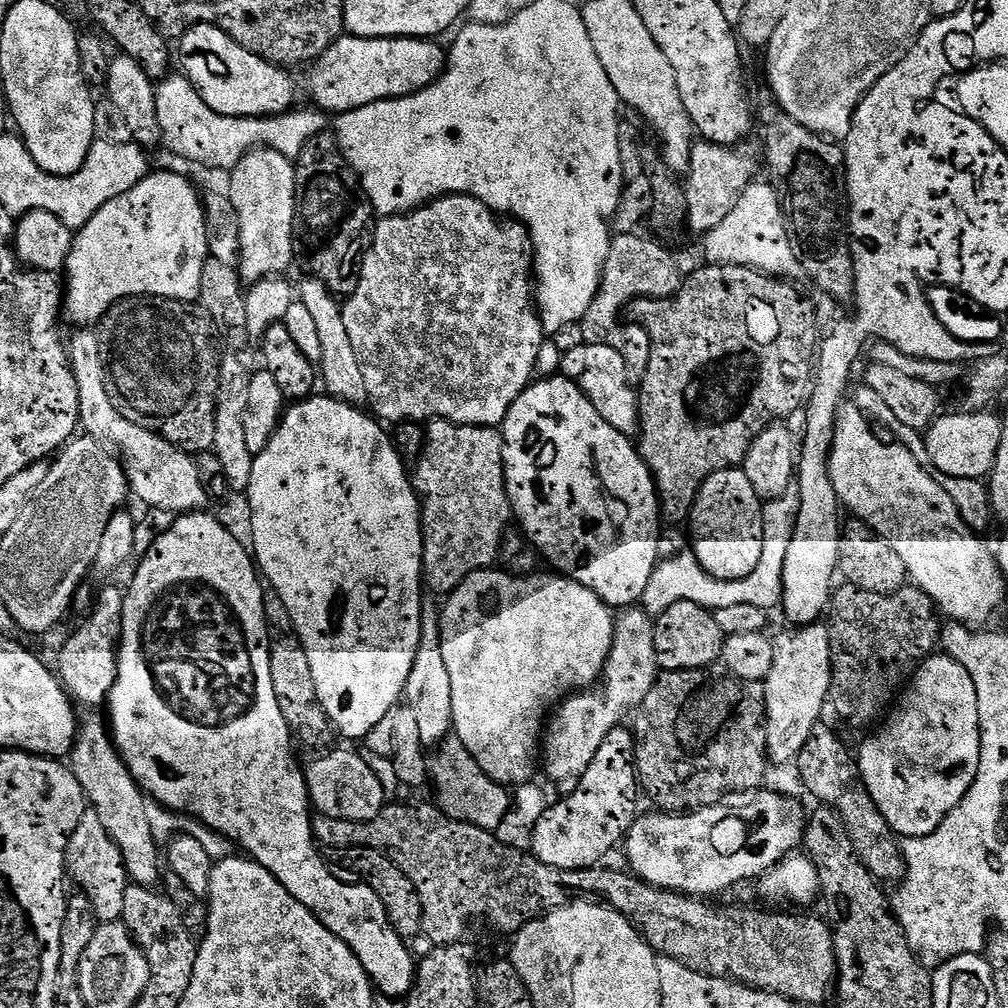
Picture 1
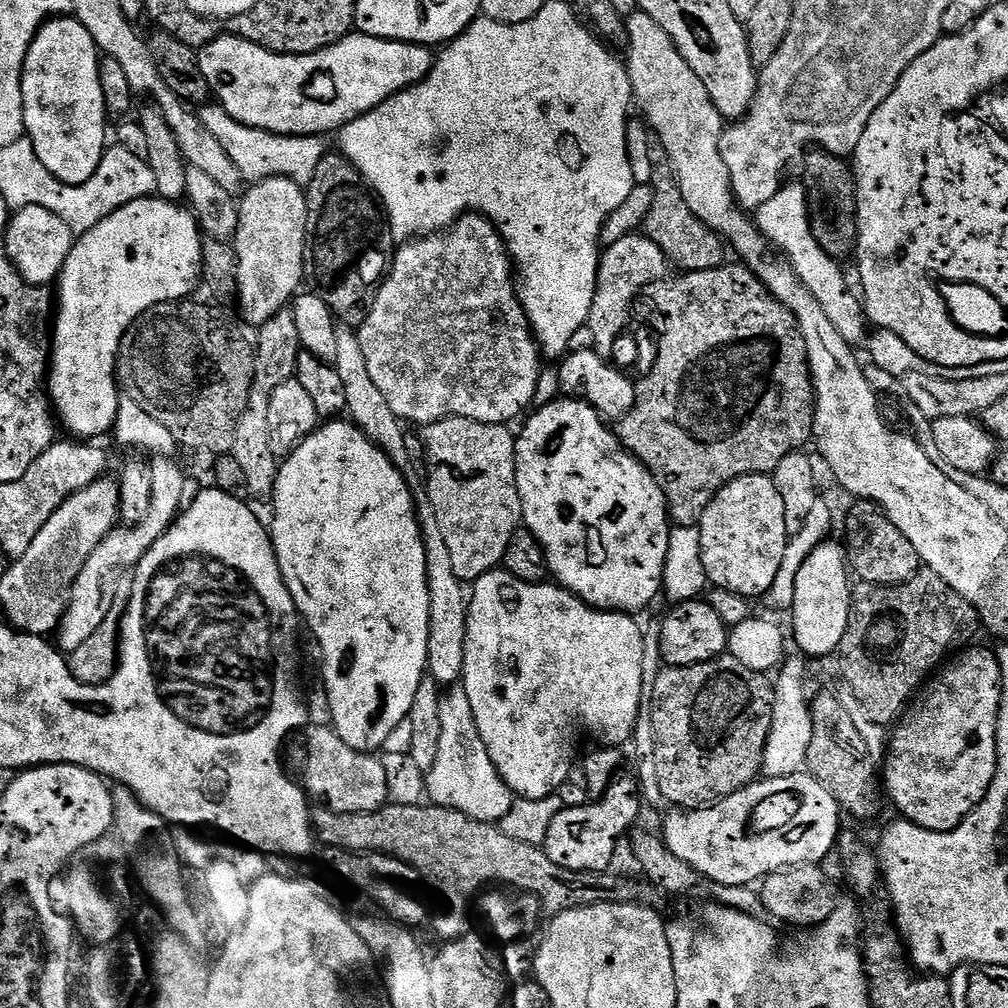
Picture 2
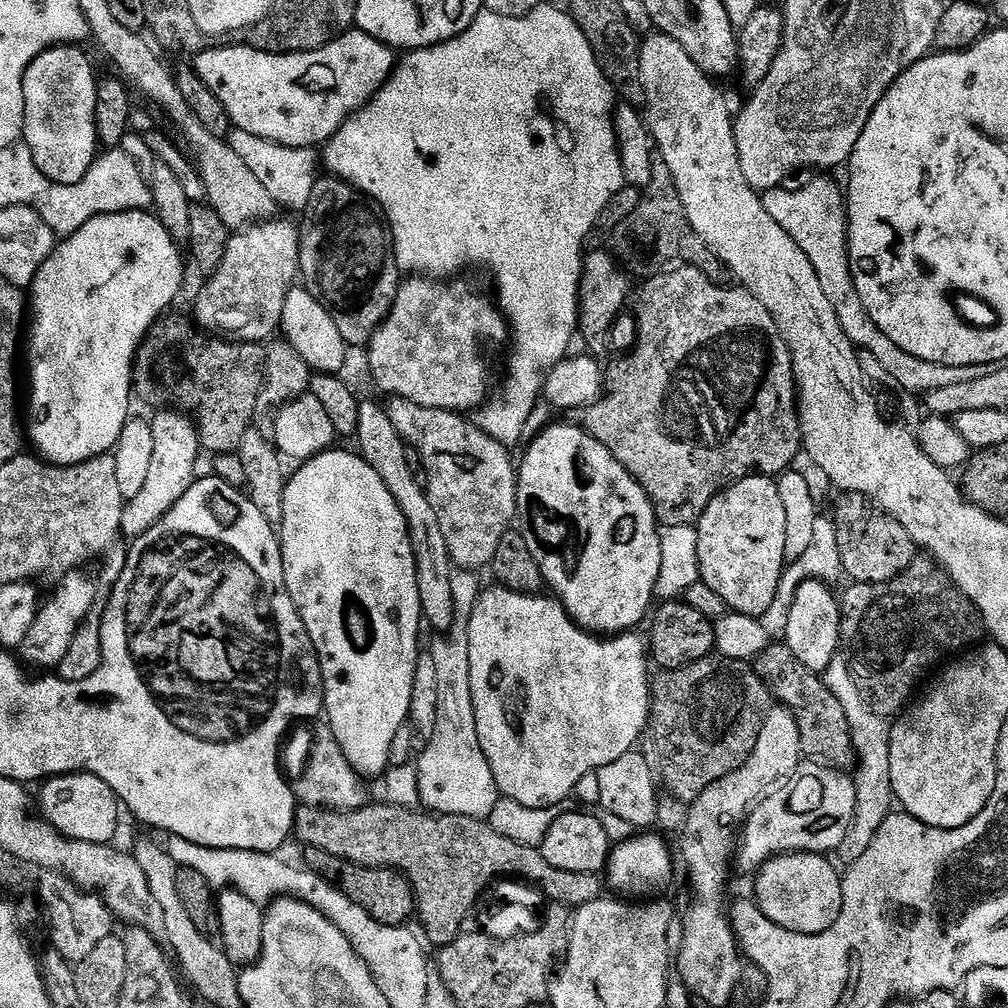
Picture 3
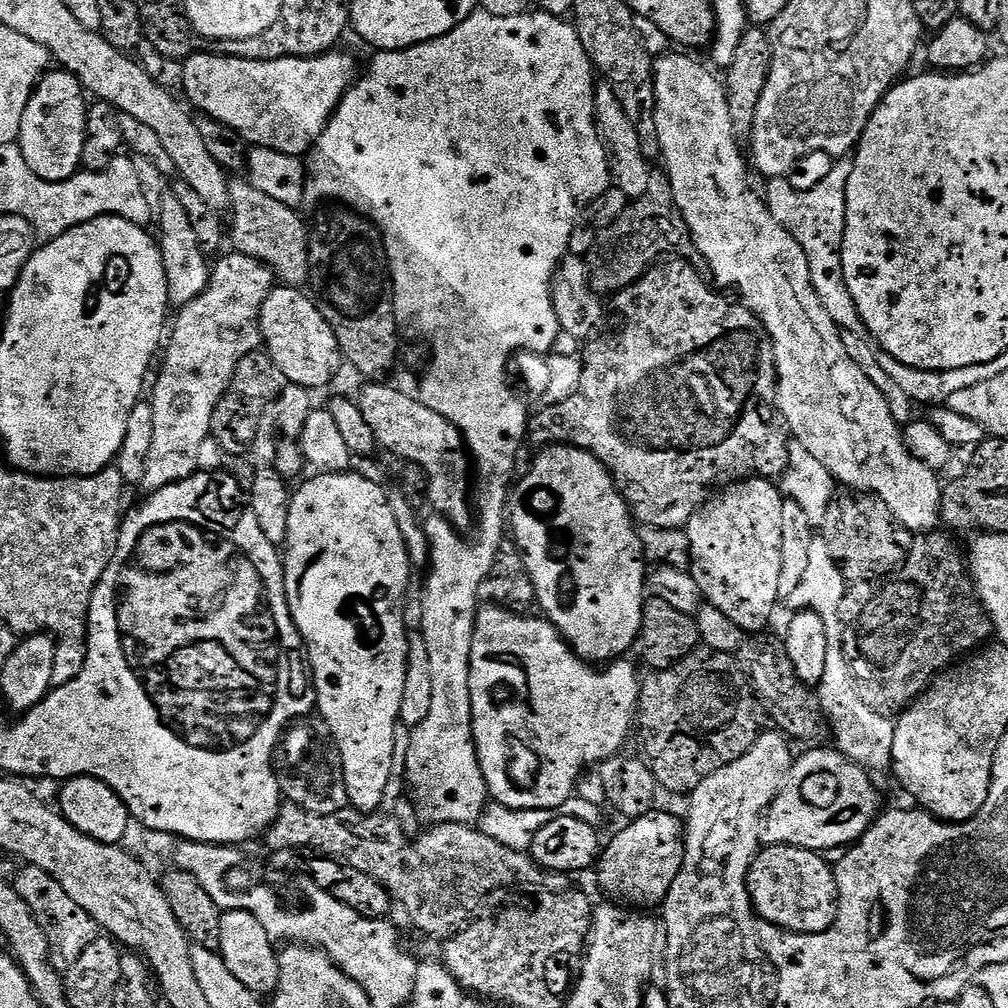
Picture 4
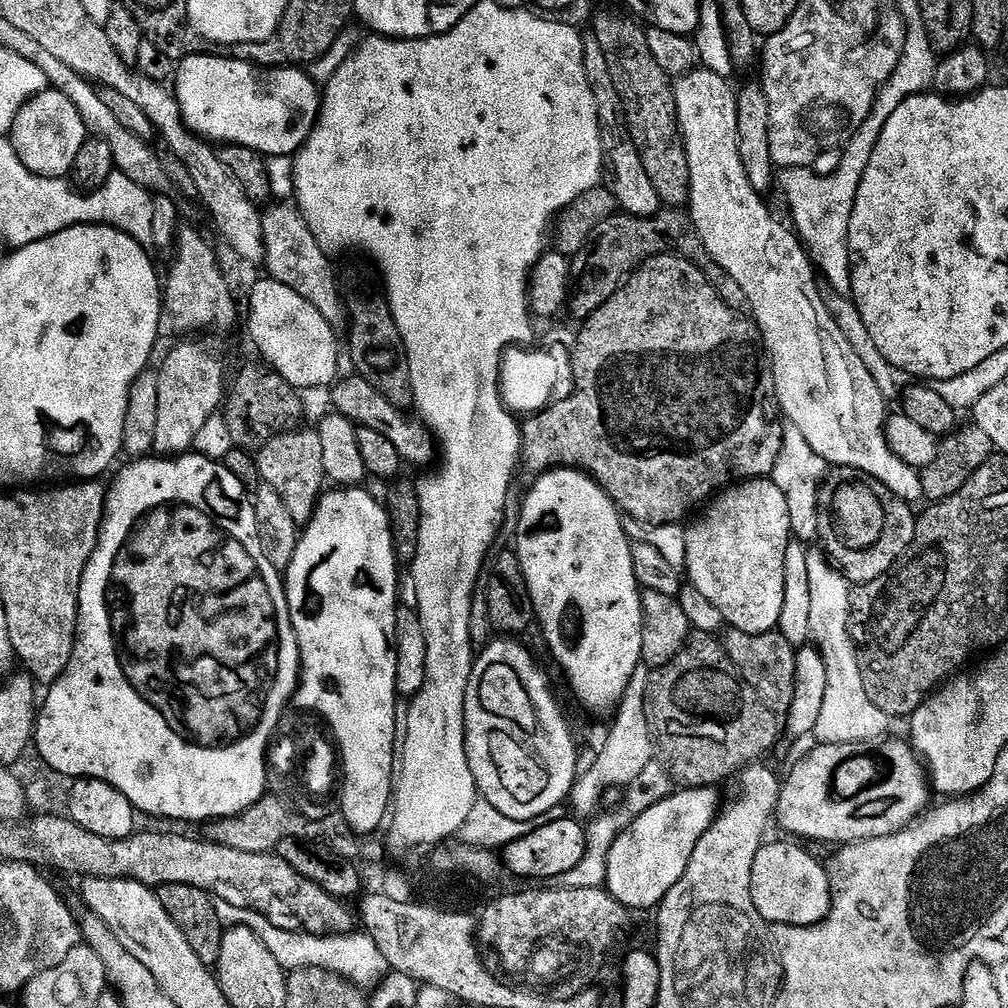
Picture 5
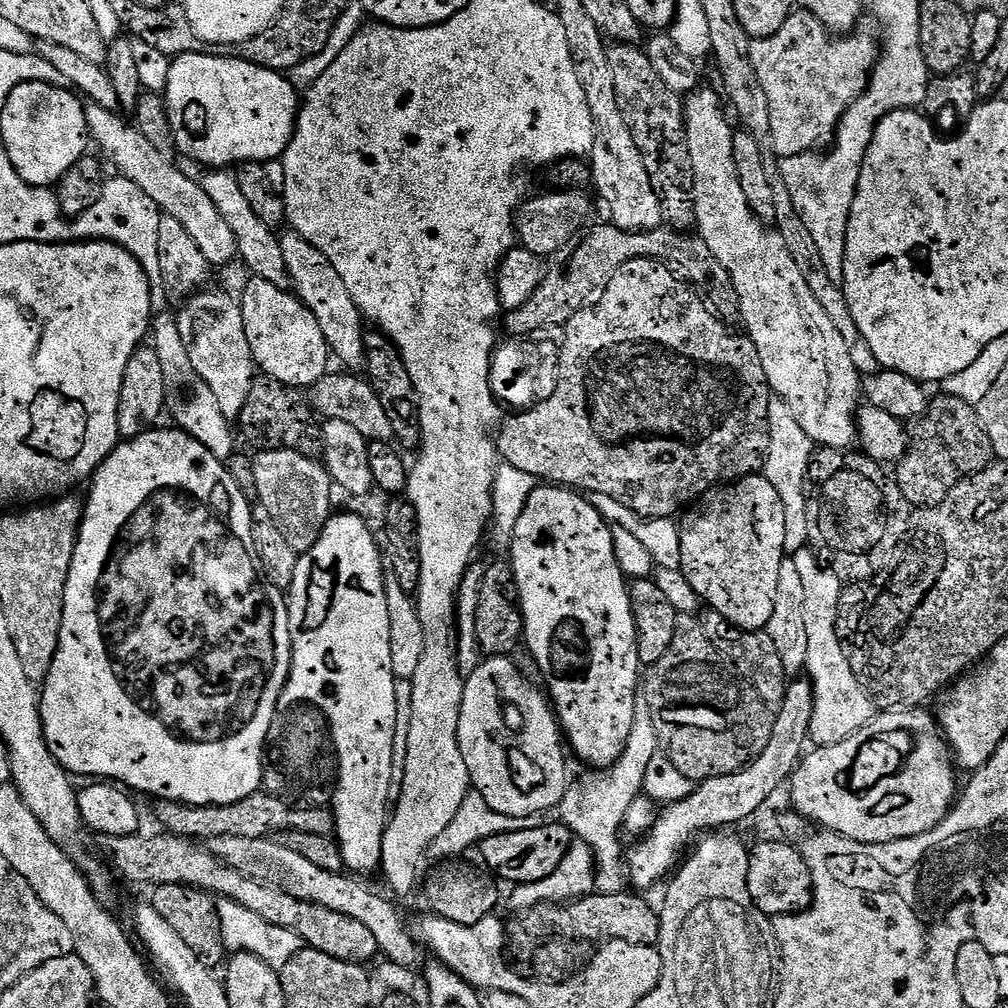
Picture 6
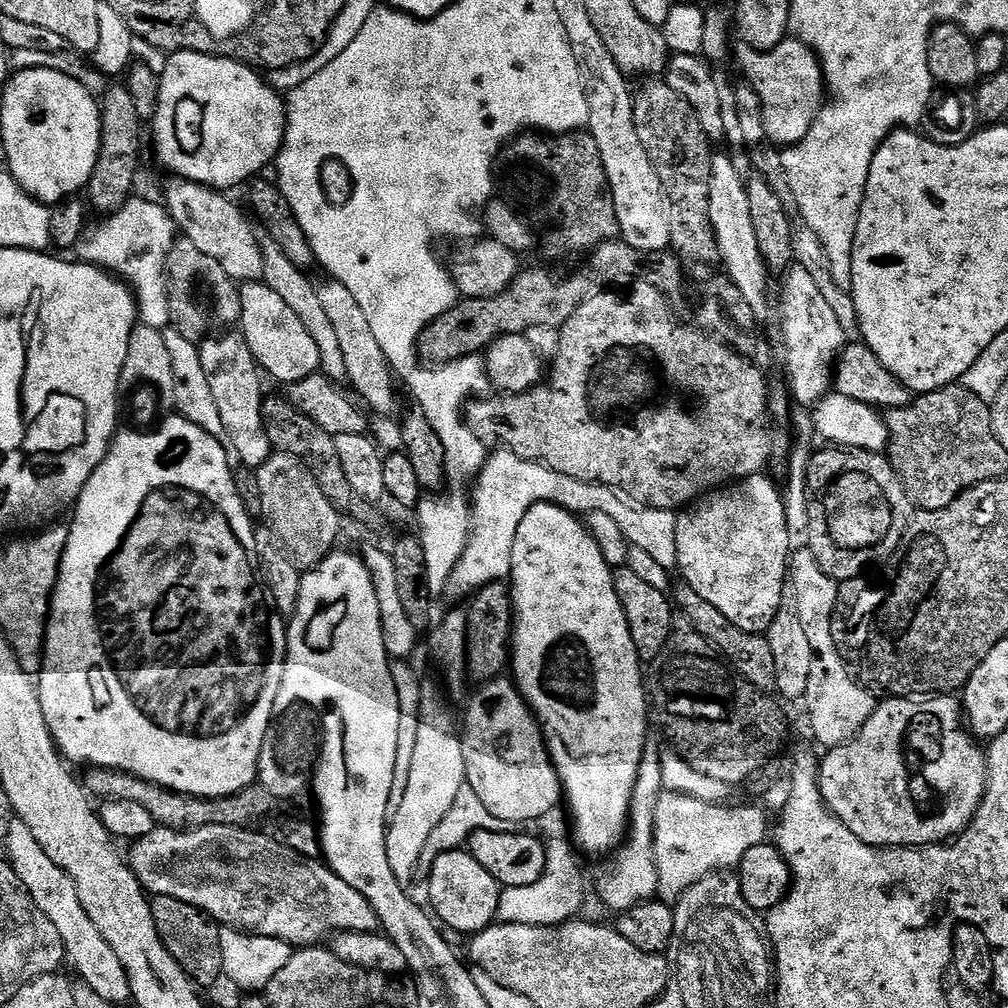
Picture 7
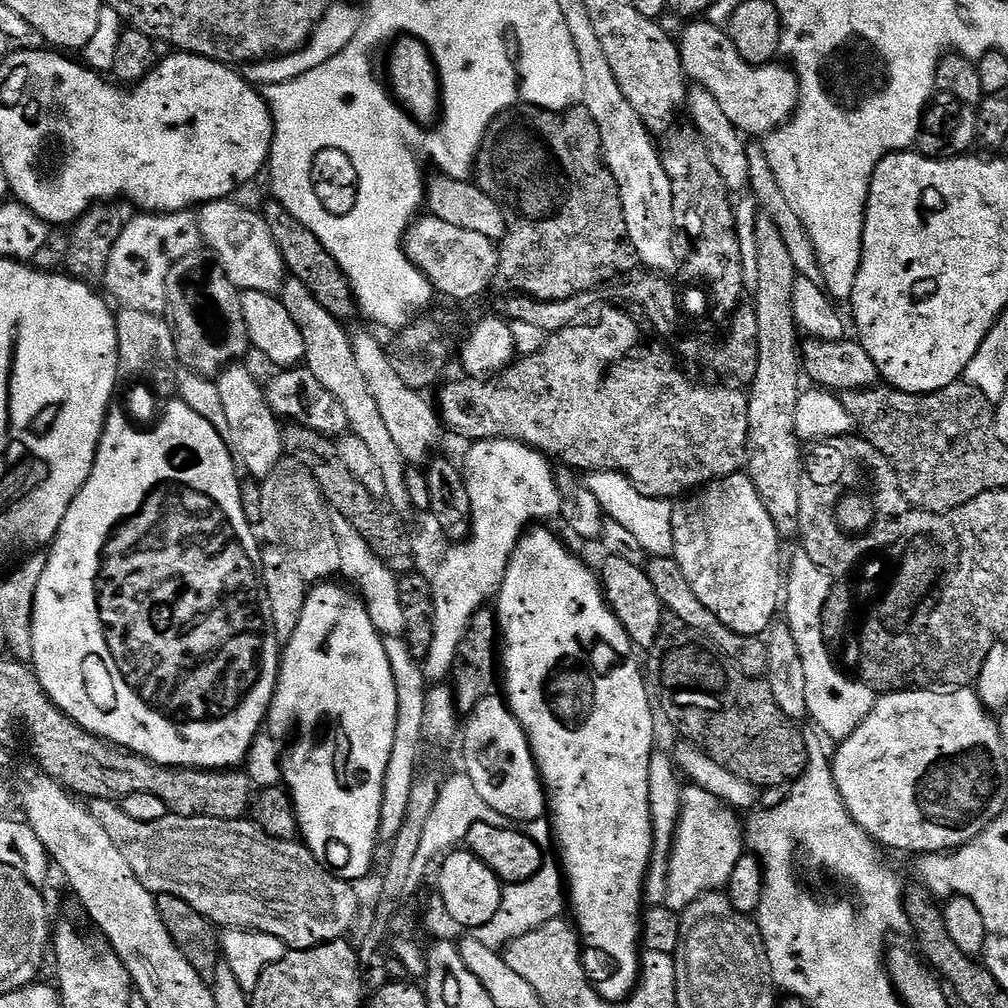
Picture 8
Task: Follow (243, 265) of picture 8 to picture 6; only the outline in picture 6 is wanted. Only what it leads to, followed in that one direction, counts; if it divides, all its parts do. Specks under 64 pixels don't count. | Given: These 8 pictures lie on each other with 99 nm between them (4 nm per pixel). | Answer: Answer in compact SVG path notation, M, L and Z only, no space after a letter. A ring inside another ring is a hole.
M81 99L83 113L86 114L88 132L96 145L114 162L123 177L128 178L138 188L142 188L160 210L179 220L186 232L190 234L211 267L223 268L237 257L237 240L228 222L222 218L218 208L202 190L199 181L188 178L178 167L174 166L171 156L165 149L153 146L135 125L122 122L123 117L115 111L104 109L94 100Z

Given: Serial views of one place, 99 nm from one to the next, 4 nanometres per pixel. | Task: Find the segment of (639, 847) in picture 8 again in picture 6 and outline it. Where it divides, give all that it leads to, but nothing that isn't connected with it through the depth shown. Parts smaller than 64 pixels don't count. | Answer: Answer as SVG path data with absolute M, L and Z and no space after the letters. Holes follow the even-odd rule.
M540 486L530 494L530 498L522 510L522 518L518 518L518 526L514 526L510 551L512 551L512 557L510 557L512 573L516 579L516 589L520 595L520 613L524 615L523 643L526 648L528 644L533 658L536 659L537 666L540 667L541 674L544 675L545 685L543 684L543 687L546 689L547 695L550 697L550 703L560 721L567 747L571 751L573 748L586 763L593 764L593 769L610 769L627 746L631 723L634 722L635 700L638 689L642 684L642 665L638 658L638 642L636 641L636 619L632 613L632 593L629 581L616 561L612 528L608 521L598 514L598 510L594 510L592 501L587 495L567 486Z

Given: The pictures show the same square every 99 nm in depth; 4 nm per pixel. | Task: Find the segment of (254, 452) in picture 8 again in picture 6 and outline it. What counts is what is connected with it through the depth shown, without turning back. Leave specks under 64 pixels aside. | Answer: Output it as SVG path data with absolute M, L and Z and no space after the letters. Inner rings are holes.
M241 260L228 263L220 274L223 280L221 289L208 288L192 294L183 305L185 308L178 312L176 325L188 348L190 362L194 362L194 370L198 370L202 382L214 390L214 399L218 401L222 414L226 414L229 422L236 422L246 406L246 398L250 396L252 381L258 375L240 309L240 301L252 276Z

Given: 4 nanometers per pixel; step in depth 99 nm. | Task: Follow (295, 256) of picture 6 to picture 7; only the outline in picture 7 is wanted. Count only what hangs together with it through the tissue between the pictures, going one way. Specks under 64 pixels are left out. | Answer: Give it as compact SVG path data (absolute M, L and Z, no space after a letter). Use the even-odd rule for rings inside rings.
M331 278L325 279L325 284L322 283L317 287L318 299L322 302L323 309L326 310L327 317L330 318L330 322L334 322L334 331L338 337L338 343L342 349L342 358L346 358L346 372L348 374L347 381L352 384L353 388L356 390L357 394L361 396L362 399L365 400L366 403L369 404L370 407L373 408L374 411L377 412L380 416L392 416L396 412L396 386L398 388L397 381L394 379L394 373L392 371L392 367L388 364L388 359L386 358L386 354L382 354L382 346L378 346L378 341L374 339L374 334L370 330L370 322L366 322L366 314L361 310L358 306L358 301L355 300L354 294L350 294L350 290L346 290L346 286L342 286L342 282L338 282L337 280L333 280Z

